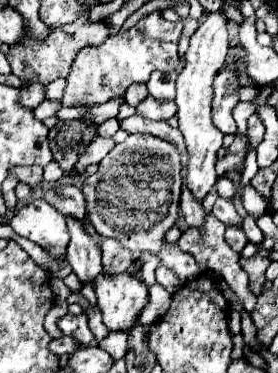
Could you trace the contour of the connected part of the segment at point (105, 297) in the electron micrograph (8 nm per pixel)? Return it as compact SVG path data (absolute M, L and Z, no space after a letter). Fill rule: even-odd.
M101 273L95 279L95 293L109 331L131 331L149 303L147 285L129 273L119 277L103 277Z

